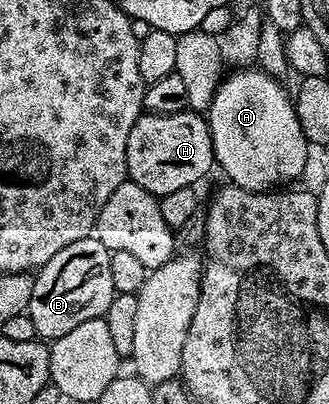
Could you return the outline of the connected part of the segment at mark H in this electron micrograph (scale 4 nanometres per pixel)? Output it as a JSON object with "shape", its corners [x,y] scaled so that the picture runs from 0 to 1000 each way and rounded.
{"shape":[[[559,275],[526,285],[438,277],[404,304],[386,356],[386,436],[441,473],[489,490],[547,463],[593,463],[653,408],[641,319],[626,287]]]}

